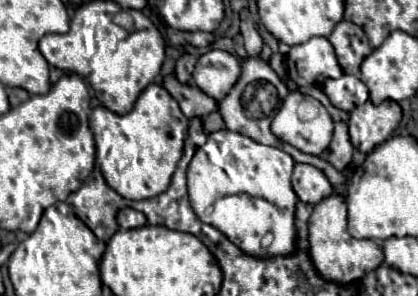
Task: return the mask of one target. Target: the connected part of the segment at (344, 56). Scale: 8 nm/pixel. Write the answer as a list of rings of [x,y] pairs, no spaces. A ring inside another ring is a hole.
[[[341,21],[329,35],[329,41],[335,47],[343,73],[359,75],[361,61],[373,51],[369,47],[369,41],[367,41],[365,33],[361,31],[361,27],[357,27],[355,23],[349,23],[349,21]]]

